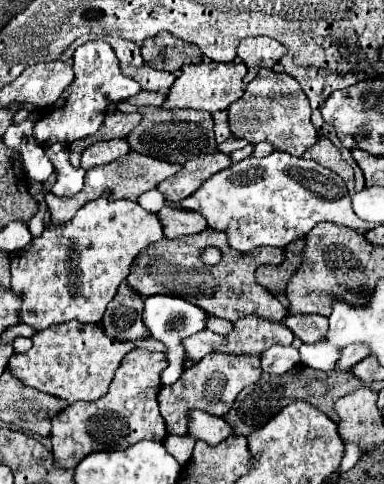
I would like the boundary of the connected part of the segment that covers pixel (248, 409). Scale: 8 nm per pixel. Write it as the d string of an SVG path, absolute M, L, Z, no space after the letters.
M296 365L292 371L288 371L284 375L262 373L260 379L254 385L246 387L236 397L232 409L222 419L228 421L234 435L248 437L252 431L256 431L264 423L268 423L276 413L280 413L292 401L308 401L308 403L316 405L320 411L324 411L330 419L338 421L338 417L336 417L336 413L332 409L336 399L340 399L344 393L354 391L354 389L358 389L362 385L366 385L366 383L362 383L360 379L348 375L348 371L346 373L344 371L318 371L318 369L312 369L312 367L306 367L306 365Z

